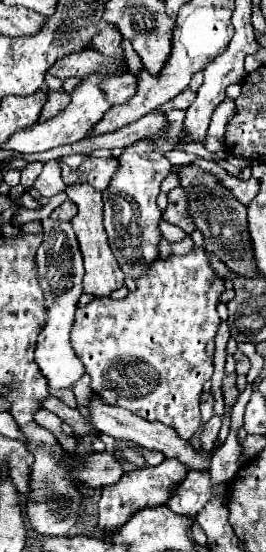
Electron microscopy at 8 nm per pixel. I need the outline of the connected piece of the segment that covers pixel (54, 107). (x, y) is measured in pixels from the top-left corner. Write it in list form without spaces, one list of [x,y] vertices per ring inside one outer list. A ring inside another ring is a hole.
[[[49,91],[49,99],[41,111],[41,117],[39,121],[45,121],[45,119],[51,119],[55,115],[59,115],[59,111],[63,111],[65,107],[69,105],[69,93],[55,93],[55,91]]]

